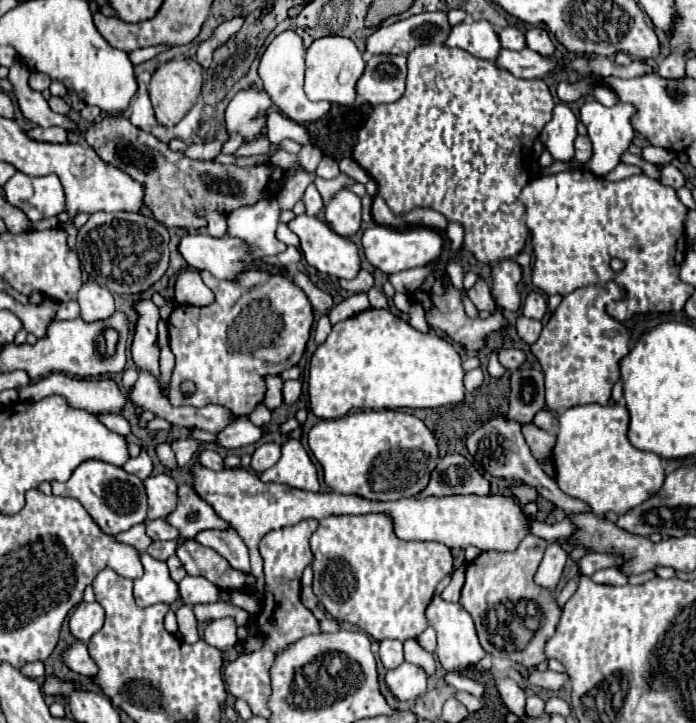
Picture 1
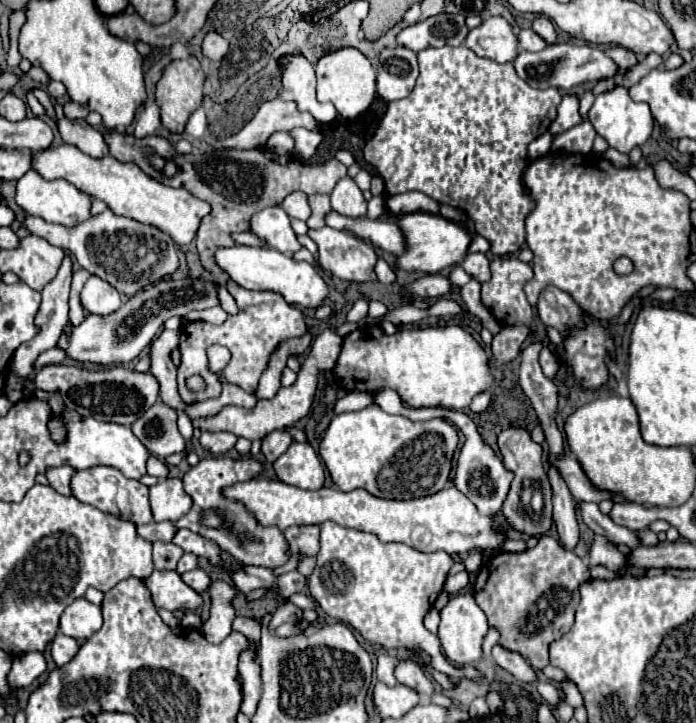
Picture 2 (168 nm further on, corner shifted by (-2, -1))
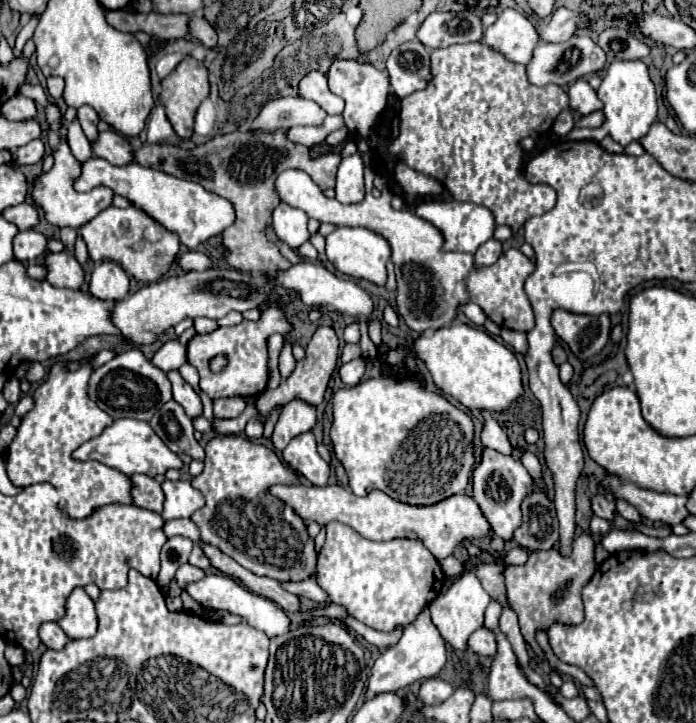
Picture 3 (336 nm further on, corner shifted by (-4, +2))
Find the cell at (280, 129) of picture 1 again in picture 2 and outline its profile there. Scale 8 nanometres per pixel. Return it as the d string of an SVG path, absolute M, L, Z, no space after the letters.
M294 129L290 131L294 135L294 141L296 141L296 147L294 147L294 155L296 157L302 157L302 159L310 159L314 153L316 153L316 147L322 143L322 133L314 133L314 131L308 131L308 129Z

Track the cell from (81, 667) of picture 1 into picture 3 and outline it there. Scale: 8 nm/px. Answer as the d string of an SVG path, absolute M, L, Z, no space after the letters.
M48 622L48 624L42 624L40 626L40 640L50 648L50 650L62 650L70 638L62 632L62 628L54 622Z

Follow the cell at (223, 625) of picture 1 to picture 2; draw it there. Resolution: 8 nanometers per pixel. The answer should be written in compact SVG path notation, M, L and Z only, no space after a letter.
M216 581L212 585L210 597L212 597L212 613L210 619L202 625L202 633L212 643L218 643L232 631L232 621L234 621L232 599L236 597L236 589L224 581Z

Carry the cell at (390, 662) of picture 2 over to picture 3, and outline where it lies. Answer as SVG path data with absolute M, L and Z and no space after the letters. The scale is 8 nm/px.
M424 608L420 612L418 620L404 630L398 644L390 646L374 662L370 682L368 682L368 690L366 690L366 698L372 698L380 692L396 692L400 688L406 688L406 686L418 682L418 680L426 680L426 678L436 676L440 672L440 668L446 664L446 656L448 656L446 654L446 642L442 640L440 632L432 624L428 608Z

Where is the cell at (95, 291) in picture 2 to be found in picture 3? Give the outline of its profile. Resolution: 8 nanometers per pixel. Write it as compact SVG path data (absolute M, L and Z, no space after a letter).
M100 262L90 276L90 294L104 302L120 302L128 296L128 274L116 262Z

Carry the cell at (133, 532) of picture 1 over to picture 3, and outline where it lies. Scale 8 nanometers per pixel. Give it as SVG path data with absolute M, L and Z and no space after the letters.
M178 518L178 520L168 520L164 524L164 534L168 538L172 536L184 536L184 538L190 538L192 542L198 542L200 540L200 532L198 532L198 526L188 520L188 518Z

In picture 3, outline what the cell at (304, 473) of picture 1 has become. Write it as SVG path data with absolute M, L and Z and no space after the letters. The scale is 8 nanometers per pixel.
M312 432L292 438L282 452L282 460L314 486L324 486L328 482L330 466L316 452L316 440Z

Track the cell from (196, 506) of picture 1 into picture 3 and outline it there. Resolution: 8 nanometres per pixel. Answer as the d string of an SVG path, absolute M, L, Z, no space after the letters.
M216 436L206 444L206 466L192 478L192 486L206 498L204 508L190 520L200 528L200 538L258 576L274 580L304 580L316 570L314 540L308 538L306 524L286 504L268 494L272 484L294 484L298 478L274 450L254 444L244 436Z

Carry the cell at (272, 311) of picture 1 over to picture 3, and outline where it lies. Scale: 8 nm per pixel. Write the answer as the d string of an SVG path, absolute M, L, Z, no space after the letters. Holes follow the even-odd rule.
M266 306L260 314L260 320L250 322L242 320L240 324L232 328L216 328L210 334L196 334L188 342L188 362L198 370L200 374L200 388L206 392L212 400L216 398L226 398L226 396L256 396L266 388L268 382L268 354L266 354L266 342L272 334L290 334L292 324L286 318L282 306ZM216 354L226 354L228 356L228 366L222 370L222 374L212 374L208 368L208 360Z

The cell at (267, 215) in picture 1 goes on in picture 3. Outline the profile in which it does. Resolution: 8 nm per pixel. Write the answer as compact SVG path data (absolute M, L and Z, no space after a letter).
M280 202L272 212L272 228L276 236L290 248L300 248L310 238L306 224L308 216L302 210L292 208L284 202Z

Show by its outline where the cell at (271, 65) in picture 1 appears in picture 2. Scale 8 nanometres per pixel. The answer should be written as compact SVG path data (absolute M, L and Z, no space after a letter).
M288 55L282 61L286 61L286 69L282 75L282 91L280 97L294 101L298 105L298 109L306 109L314 115L314 119L318 119L320 123L328 123L336 119L336 109L330 103L320 103L316 99L316 75L314 75L314 67L312 63L308 63L302 55Z

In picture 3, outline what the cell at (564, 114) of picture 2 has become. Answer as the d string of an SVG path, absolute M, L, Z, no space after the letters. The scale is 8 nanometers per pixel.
M576 80L568 90L568 98L570 98L568 108L580 116L598 112L602 108L602 102L598 100L596 92L590 88L590 84L586 80Z

